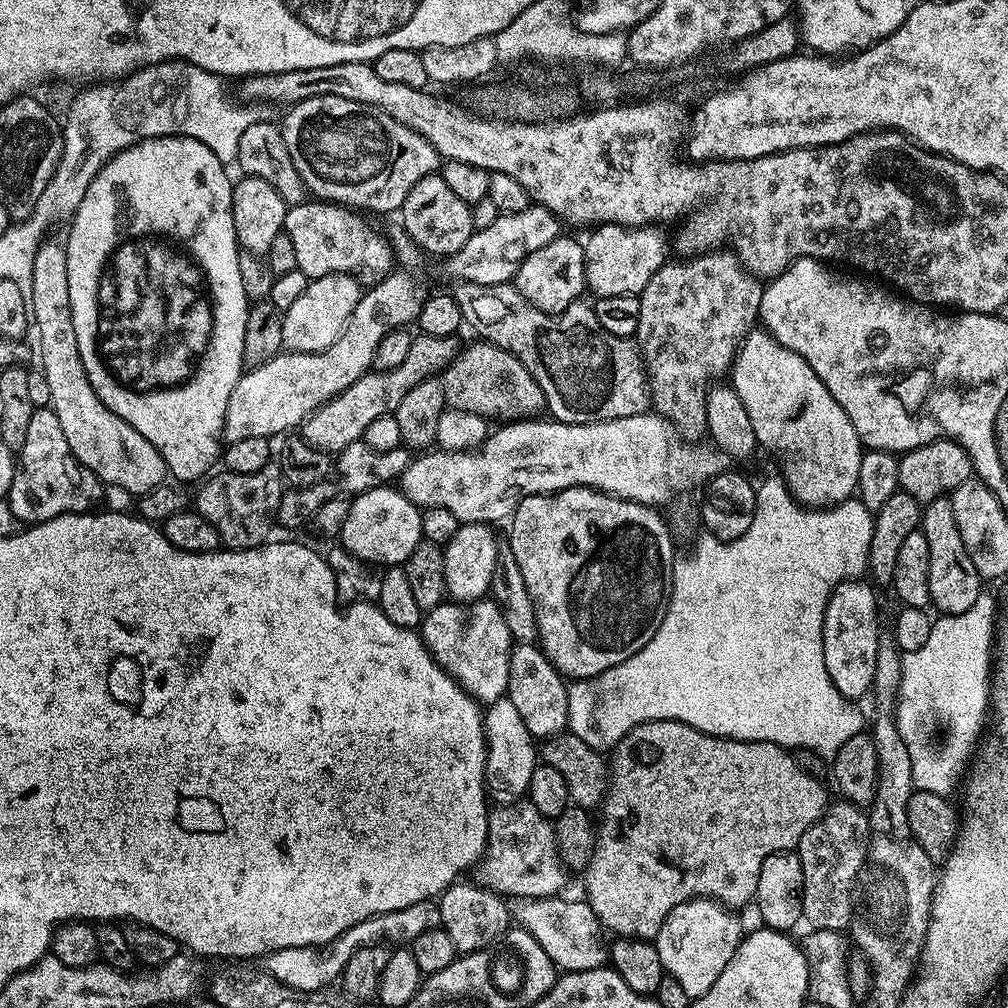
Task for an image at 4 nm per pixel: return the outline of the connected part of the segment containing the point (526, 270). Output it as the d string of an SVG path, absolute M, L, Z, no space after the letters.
M561 234L555 240L546 242L540 250L534 250L522 262L514 277L514 287L538 310L549 312L552 316L566 310L571 304L585 295L584 283L584 245L578 239L571 240Z

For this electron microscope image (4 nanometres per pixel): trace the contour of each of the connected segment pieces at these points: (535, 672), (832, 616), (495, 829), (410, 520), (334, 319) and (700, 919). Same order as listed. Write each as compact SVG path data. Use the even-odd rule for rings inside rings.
M513 643L506 699L514 702L522 722L526 722L526 730L530 730L533 738L556 736L567 729L568 684L535 643Z
M863 579L843 580L832 592L824 611L824 657L826 670L834 686L853 702L859 696L868 696L874 682L874 662L878 662L878 642L882 635L880 620L876 617L876 592Z
M520 798L515 802L504 802L501 808L493 807L488 813L488 845L482 859L475 865L475 883L501 898L524 896L525 901L552 898L564 884L565 869L560 862L558 837L553 821L529 804L527 799Z
M385 486L366 490L359 493L349 503L348 517L346 522L342 522L342 530L338 537L339 547L346 549L350 554L354 554L358 559L365 560L373 566L402 566L408 561L410 554L414 554L414 546L418 546L422 539L422 518L420 514L421 509L417 508L414 502L406 499L399 487Z
M331 272L309 279L306 290L282 313L282 342L289 352L324 352L344 333L354 306L358 306L362 285L355 276Z
M697 898L674 906L666 922L662 922L662 930L658 930L654 941L658 958L662 958L665 973L681 984L688 997L706 994L718 982L718 974L726 970L726 962L734 958L734 950L738 950L742 939L740 920L736 916L739 915L735 911L715 900Z

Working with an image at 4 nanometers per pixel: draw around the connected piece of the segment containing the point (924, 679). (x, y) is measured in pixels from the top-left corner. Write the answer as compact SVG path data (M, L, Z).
M981 590L978 602L974 602L966 614L941 615L933 619L929 641L920 650L903 653L900 693L896 695L894 715L902 742L906 742L906 750L910 750L912 783L919 790L928 790L928 775L936 772L940 752L944 752L944 764L948 764L948 768L956 768L952 765L956 752L967 753L981 735L980 726L983 722L985 725L986 711L990 706L990 673L994 668L994 627L997 622L998 600L988 590Z

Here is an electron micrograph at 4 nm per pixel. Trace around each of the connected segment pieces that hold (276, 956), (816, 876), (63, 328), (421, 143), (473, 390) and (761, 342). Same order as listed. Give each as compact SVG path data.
M432 900L414 902L414 906L406 906L402 910L394 910L386 914L378 914L358 922L350 930L346 930L337 940L333 940L329 946L317 948L287 948L271 952L263 957L262 968L271 976L277 985L285 984L285 989L296 994L320 994L325 991L327 984L332 984L344 975L346 962L354 954L354 950L364 948L365 945L379 941L379 936L389 936L398 942L410 942L422 934L422 930L428 930L434 926L434 917L438 908Z
M840 798L825 808L823 815L802 834L796 851L802 862L803 921L813 929L843 931L851 925L855 885L861 866L868 855L868 815L847 800Z
M46 242L34 256L34 270L30 285L30 316L34 328L40 331L40 346L38 344L38 364L42 369L46 382L50 382L52 403L50 407L58 414L58 422L62 422L62 434L66 434L66 442L70 442L70 450L76 455L76 460L82 466L90 469L105 485L113 484L124 492L133 492L136 498L144 496L158 485L165 483L166 465L162 454L134 426L130 426L114 410L110 410L94 394L94 386L90 386L88 374L84 369L82 354L78 354L78 338L74 334L74 318L70 310L70 282L66 279L66 254L58 243Z
M315 96L291 105L285 112L288 113L284 116L284 124L281 123L279 125L279 130L286 142L286 150L290 150L290 158L294 162L294 170L298 170L305 189L311 195L312 192L316 195L313 197L319 198L324 202L343 204L353 210L367 210L369 213L392 212L392 214L396 214L399 213L401 206L406 202L406 194L410 194L410 190L414 190L414 182L433 175L442 163L442 157L434 150L434 146L430 146L430 142L426 142L426 138L422 138L414 130L402 126L402 122L394 122L394 118L390 118L390 114L386 114L369 104L354 102L350 98L338 98L337 96Z
M475 342L463 349L448 369L439 377L444 388L444 403L448 408L466 410L483 416L489 422L531 420L545 415L542 386L534 382L530 370L506 350L487 342Z
M753 330L748 333L732 362L730 384L736 389L738 398L742 398L742 406L746 406L757 445L780 459L779 475L797 504L808 510L823 510L853 499L858 482L858 466L864 457L862 445L854 430L854 422L846 418L846 410L834 402L834 394L830 394L822 378L810 370L806 358L794 350L786 350L786 346L779 344L768 332Z

